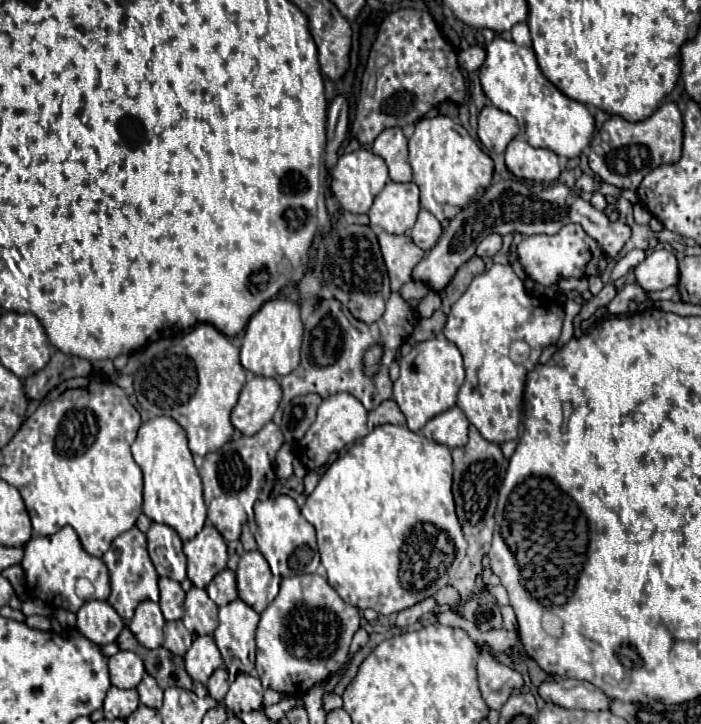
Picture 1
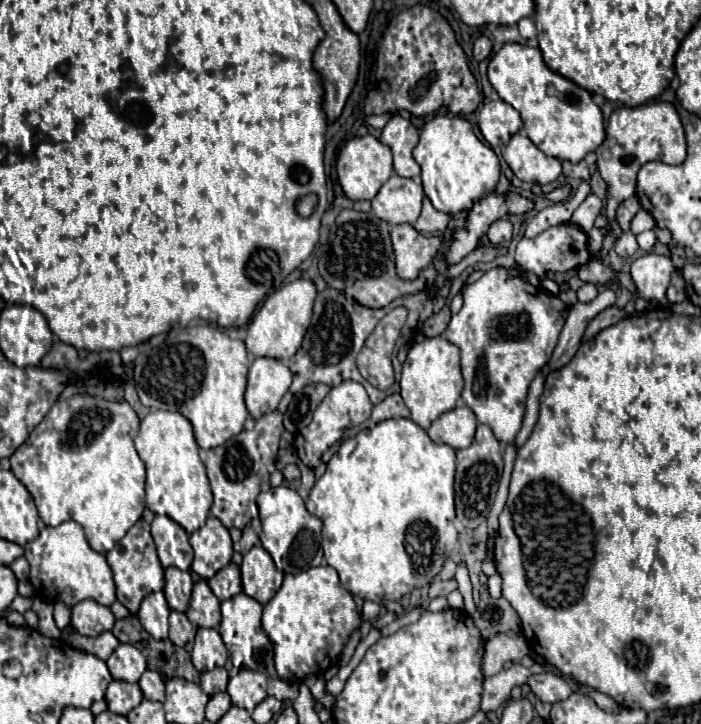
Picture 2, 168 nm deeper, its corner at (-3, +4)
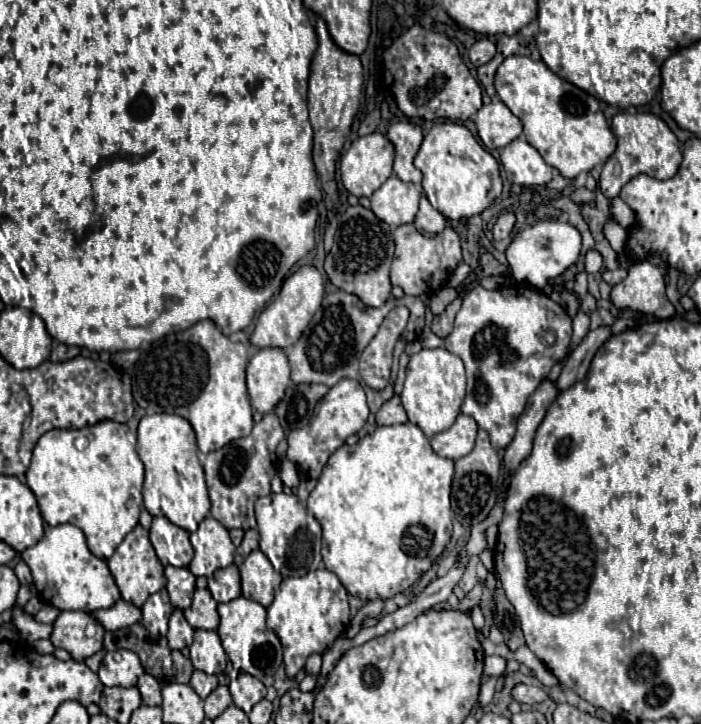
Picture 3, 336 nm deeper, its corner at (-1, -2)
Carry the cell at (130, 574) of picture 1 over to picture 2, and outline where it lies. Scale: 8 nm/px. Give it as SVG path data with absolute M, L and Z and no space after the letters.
M142 519L116 543L116 547L112 551L106 553L108 565L112 567L114 573L114 583L116 583L116 599L134 615L140 607L140 601L148 595L148 593L156 593L162 591L164 587L164 569L158 561L156 555L156 547L150 535L150 525L144 523Z

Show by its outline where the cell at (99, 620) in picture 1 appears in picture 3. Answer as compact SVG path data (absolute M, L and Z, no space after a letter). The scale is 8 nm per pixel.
M62 611L52 627L52 645L66 649L74 661L84 663L86 657L103 648L99 623L84 611Z

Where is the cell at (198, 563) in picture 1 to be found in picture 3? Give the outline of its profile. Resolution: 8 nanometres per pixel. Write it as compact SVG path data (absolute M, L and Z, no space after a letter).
M214 517L202 519L198 529L190 533L190 543L194 547L194 559L188 569L200 577L210 577L216 569L228 567L234 563L234 543L230 541L228 529L218 523Z

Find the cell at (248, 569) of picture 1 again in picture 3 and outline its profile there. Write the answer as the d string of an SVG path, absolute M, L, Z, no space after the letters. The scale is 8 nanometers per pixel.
M260 549L252 551L244 559L244 563L240 565L240 575L242 575L242 595L246 599L258 601L264 607L272 603L283 579Z

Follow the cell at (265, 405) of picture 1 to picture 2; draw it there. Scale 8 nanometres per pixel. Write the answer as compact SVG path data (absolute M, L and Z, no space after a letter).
M260 357L252 363L248 371L248 387L246 387L246 409L254 421L262 415L272 413L284 393L292 383L290 369L276 359Z

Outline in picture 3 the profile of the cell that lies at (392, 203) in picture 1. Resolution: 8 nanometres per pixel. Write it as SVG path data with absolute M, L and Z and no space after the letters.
M390 175L386 183L370 197L372 211L378 219L392 227L412 223L418 213L420 191L414 183L404 183L396 175Z

